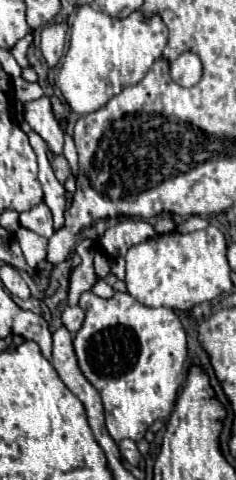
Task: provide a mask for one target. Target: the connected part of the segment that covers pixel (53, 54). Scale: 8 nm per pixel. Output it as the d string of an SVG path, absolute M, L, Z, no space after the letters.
M54 23L54 25L48 25L42 29L40 49L42 49L42 55L50 67L54 67L58 63L58 59L64 55L66 31L68 31L66 23Z

